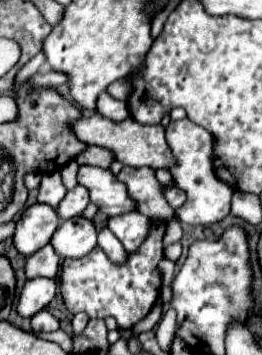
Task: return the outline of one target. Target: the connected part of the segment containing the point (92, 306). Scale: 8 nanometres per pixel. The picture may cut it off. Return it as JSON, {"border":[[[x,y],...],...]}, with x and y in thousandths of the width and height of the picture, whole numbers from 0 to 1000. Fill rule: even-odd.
{"border":[[[588,625],[580,665],[565,670],[565,682],[550,682],[550,693],[534,693],[519,715],[496,715],[481,744],[466,749],[427,744],[401,710],[389,710],[389,699],[374,693],[321,727],[244,732],[229,817],[260,879],[275,885],[328,879],[344,896],[435,890],[458,930],[496,930],[519,907],[534,907],[611,834],[618,766],[603,761],[603,744],[626,727],[618,710],[626,648],[634,648],[626,625]]]}

